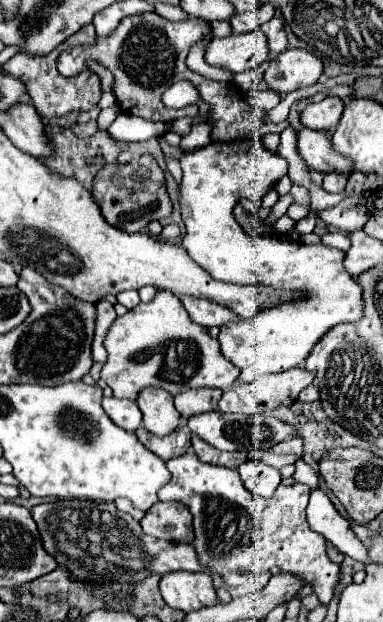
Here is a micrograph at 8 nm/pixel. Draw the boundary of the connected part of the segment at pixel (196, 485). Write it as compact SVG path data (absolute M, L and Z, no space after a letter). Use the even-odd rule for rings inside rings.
M187 452L183 456L167 460L167 468L171 472L171 480L165 488L159 492L159 500L175 500L189 508L193 514L193 528L195 528L195 550L201 554L201 564L205 564L209 570L215 570L223 576L227 586L241 586L247 584L253 576L259 576L261 572L269 572L271 568L281 568L283 572L299 576L307 586L313 588L313 592L319 596L323 604L329 604L333 598L333 592L341 580L341 568L329 560L325 552L325 538L317 532L313 532L305 520L305 508L309 502L309 488L303 484L281 484L275 492L275 496L269 500L269 506L247 506L249 492L241 482L241 476L237 470L205 464L197 458L195 452ZM245 528L249 530L251 546L245 546ZM257 538L259 546L253 546L253 540Z

